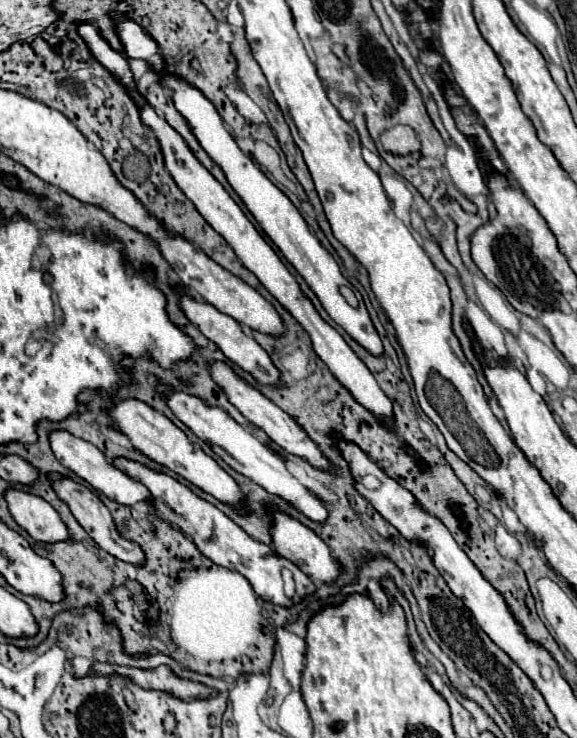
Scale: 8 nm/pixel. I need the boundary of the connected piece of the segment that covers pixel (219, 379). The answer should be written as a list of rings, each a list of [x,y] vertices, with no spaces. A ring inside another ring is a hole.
[[[213,362],[213,364],[211,364],[211,376],[213,376],[213,380],[225,390],[227,398],[231,400],[231,404],[235,404],[235,406],[239,408],[239,412],[241,412],[247,420],[251,420],[255,426],[259,426],[261,430],[265,430],[267,436],[269,436],[275,444],[279,444],[285,452],[295,454],[295,456],[307,460],[307,462],[309,462],[313,468],[317,468],[317,470],[335,472],[335,466],[321,454],[319,446],[307,436],[307,432],[305,432],[297,422],[293,422],[293,418],[291,418],[289,414],[285,414],[279,406],[275,406],[269,398],[265,398],[259,390],[255,390],[255,388],[251,388],[247,382],[243,382],[227,364],[223,364],[223,362]]]

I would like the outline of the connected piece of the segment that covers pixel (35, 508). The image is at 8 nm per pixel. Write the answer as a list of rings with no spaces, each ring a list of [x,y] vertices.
[[[11,488],[7,490],[7,504],[17,524],[23,530],[27,530],[33,540],[45,544],[69,542],[69,532],[65,522],[53,510],[53,506],[43,498]]]

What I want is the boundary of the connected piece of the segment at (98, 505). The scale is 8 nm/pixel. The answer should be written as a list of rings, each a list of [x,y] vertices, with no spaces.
[[[51,474],[51,478],[53,478],[53,488],[55,488],[57,496],[69,504],[69,508],[71,508],[73,516],[77,518],[77,522],[85,528],[85,532],[87,532],[105,552],[113,554],[117,560],[127,562],[127,564],[135,564],[135,566],[143,566],[143,564],[145,564],[145,554],[143,554],[141,546],[137,546],[137,542],[127,540],[127,538],[123,538],[123,536],[119,534],[119,530],[117,530],[117,526],[115,526],[115,522],[113,522],[113,518],[111,518],[111,512],[109,512],[109,510],[105,508],[105,504],[97,498],[97,494],[93,494],[93,492],[91,492],[89,488],[85,488],[83,484],[77,484],[77,482],[73,482],[73,480],[69,480],[69,478],[63,478],[63,476],[59,476],[59,474]]]

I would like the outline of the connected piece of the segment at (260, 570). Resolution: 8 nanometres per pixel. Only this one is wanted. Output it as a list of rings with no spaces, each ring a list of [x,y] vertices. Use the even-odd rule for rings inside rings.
[[[117,458],[115,464],[125,470],[129,476],[137,478],[139,482],[143,482],[151,496],[155,498],[155,508],[159,512],[159,516],[177,526],[181,532],[185,532],[187,536],[193,538],[195,546],[209,558],[213,560],[215,564],[219,566],[225,566],[229,570],[237,570],[239,574],[243,574],[253,590],[257,592],[259,598],[265,598],[265,602],[273,602],[277,606],[293,606],[295,602],[293,600],[287,600],[285,598],[285,592],[283,592],[283,576],[281,576],[281,570],[283,568],[289,568],[293,572],[293,578],[295,578],[295,584],[297,584],[297,600],[305,600],[307,596],[311,596],[317,588],[315,584],[311,582],[311,578],[307,574],[303,574],[293,562],[289,562],[287,558],[281,558],[273,546],[267,546],[267,544],[261,544],[257,540],[253,540],[249,534],[245,534],[231,518],[227,518],[219,508],[215,508],[213,504],[197,498],[187,486],[179,484],[175,478],[167,476],[167,474],[161,474],[161,472],[153,472],[145,466],[141,466],[139,462],[131,462],[131,460],[125,460],[125,458]]]

